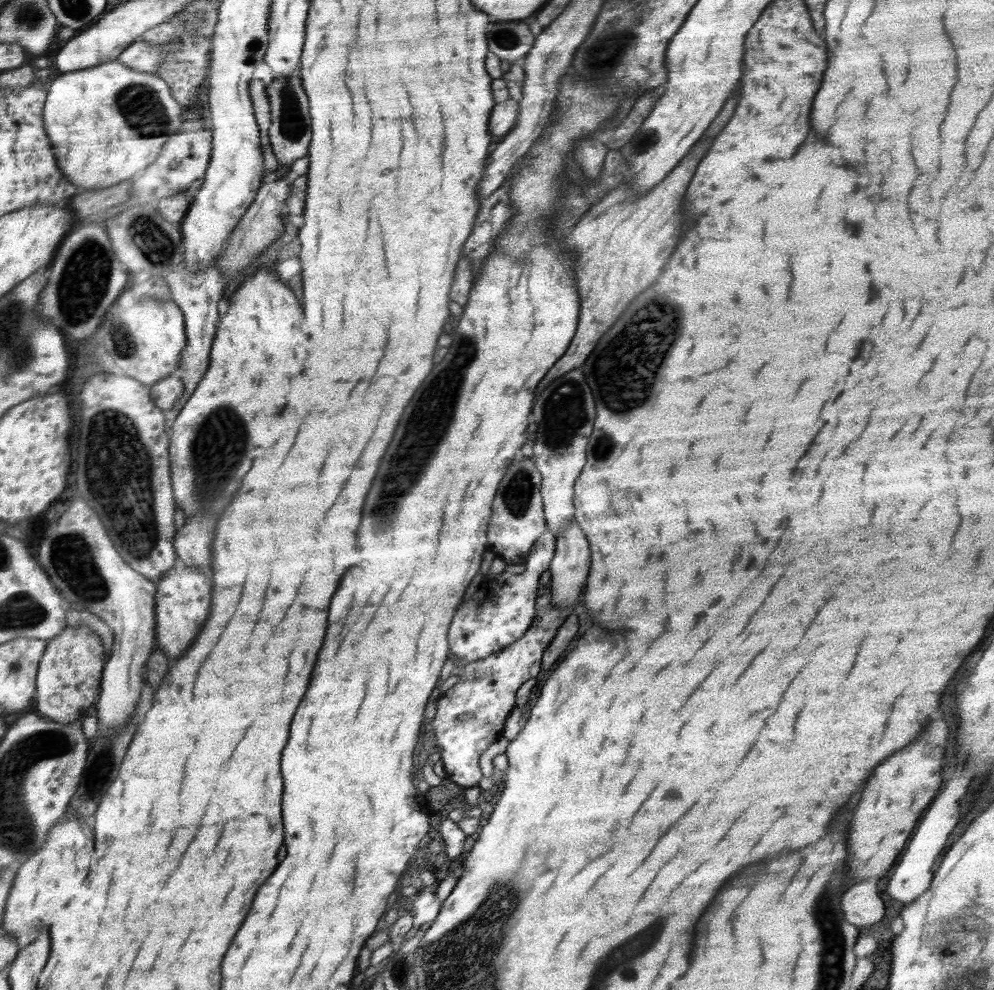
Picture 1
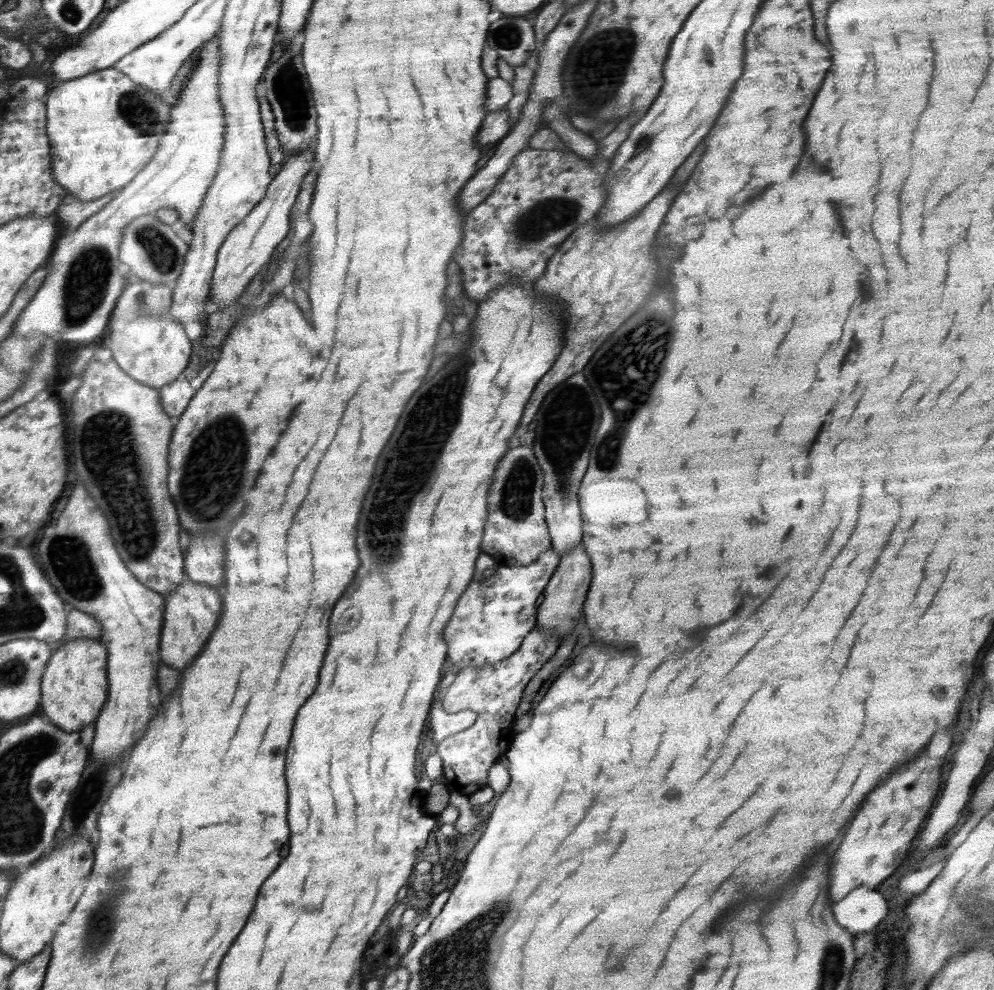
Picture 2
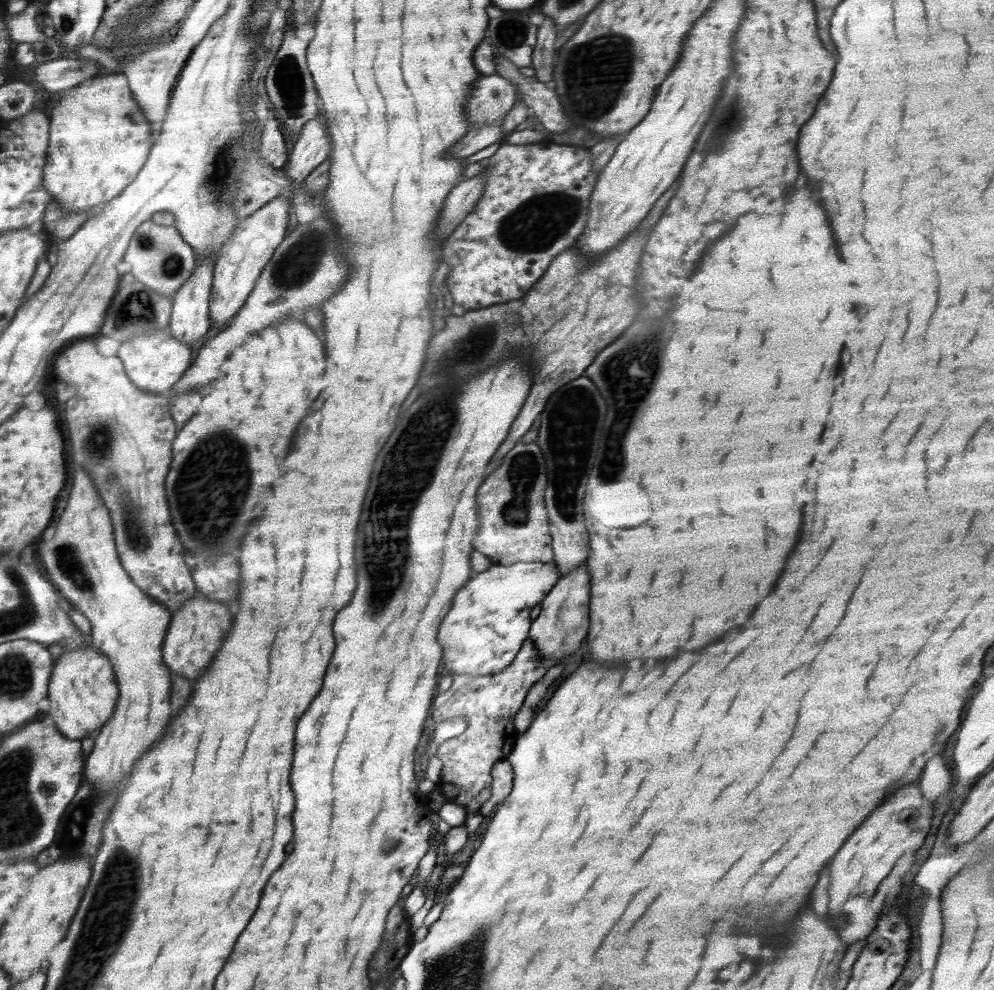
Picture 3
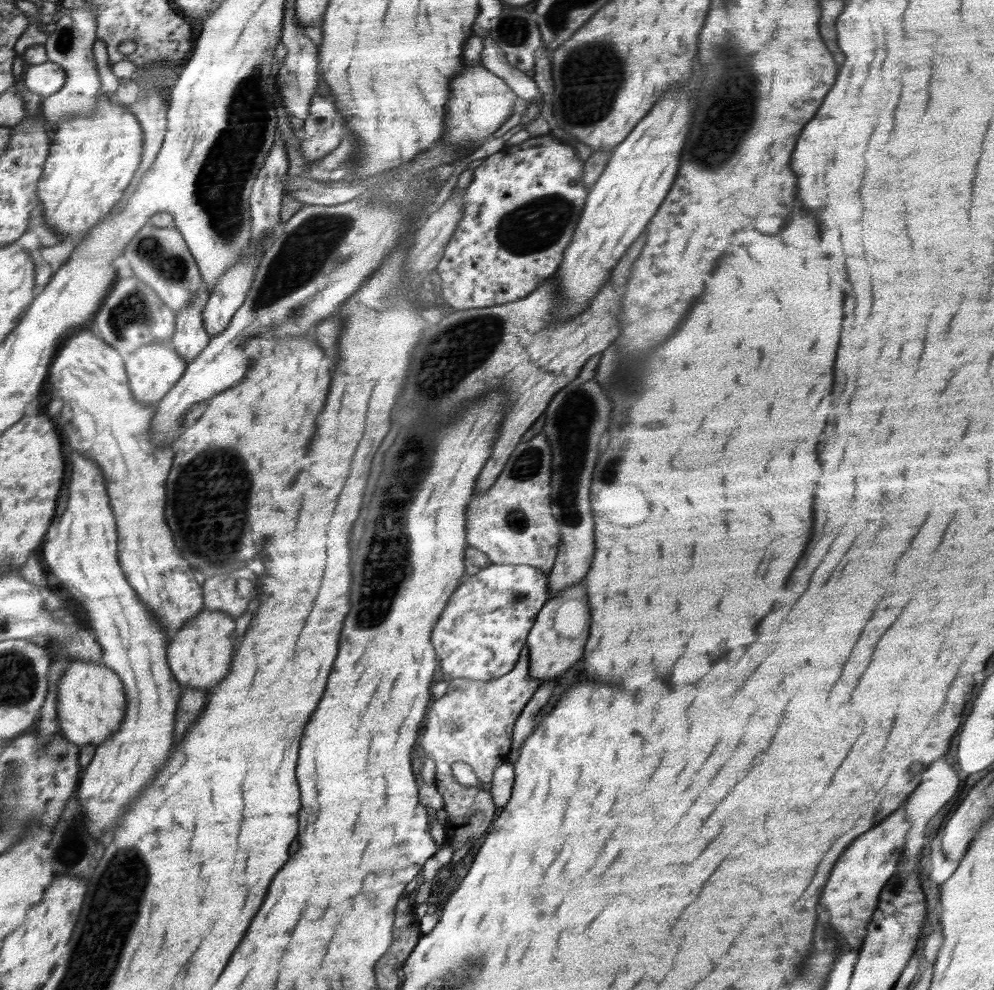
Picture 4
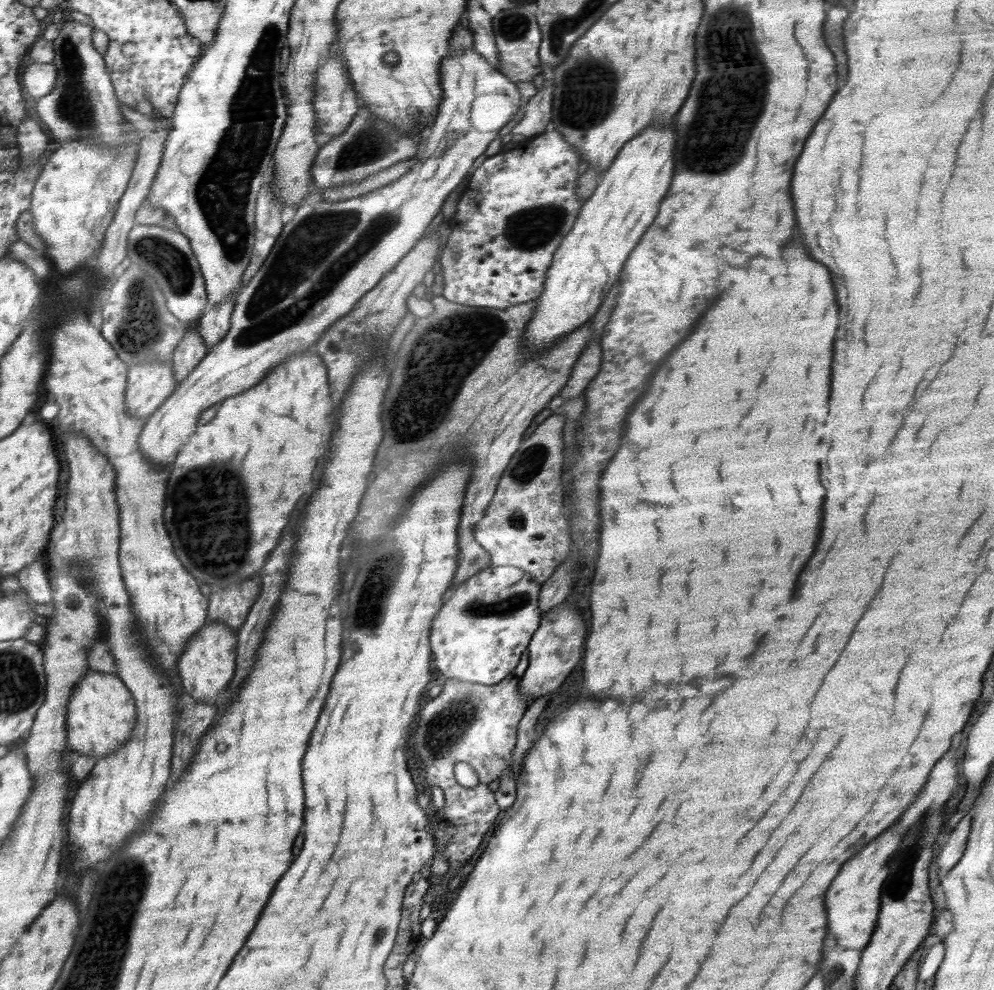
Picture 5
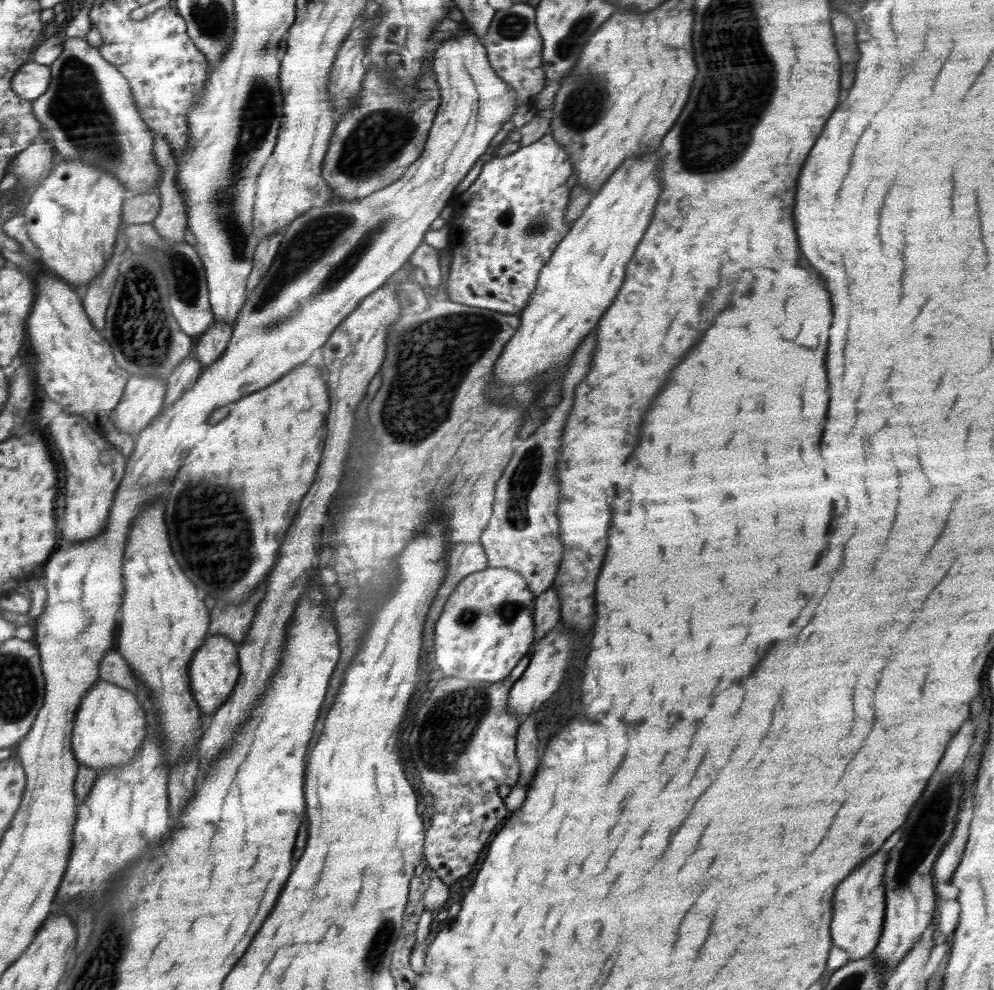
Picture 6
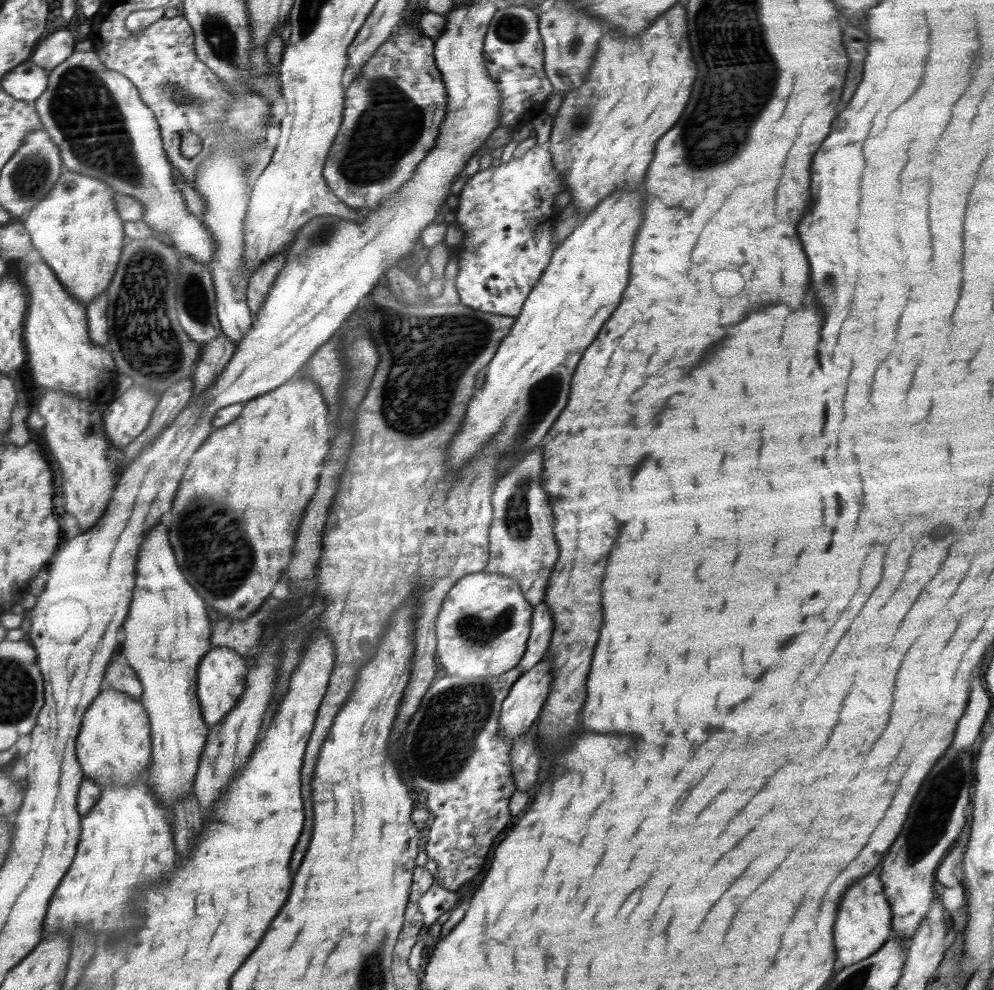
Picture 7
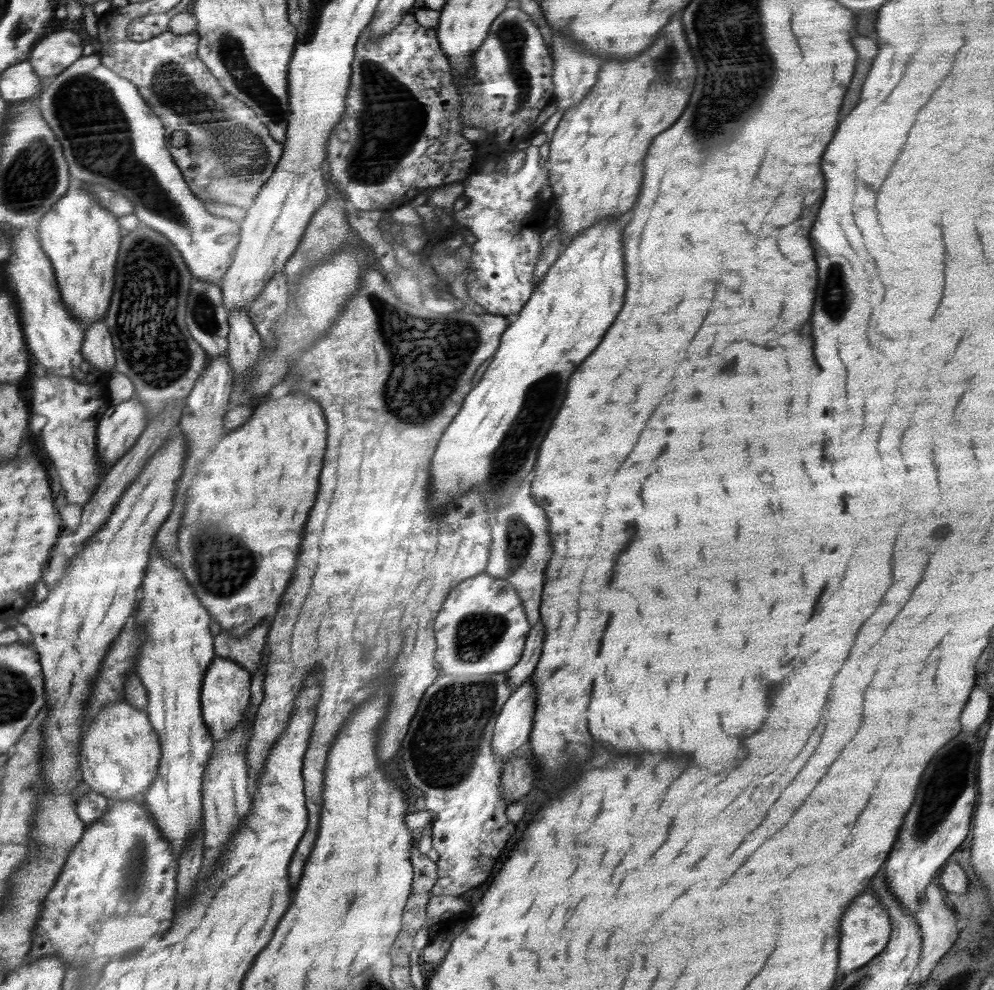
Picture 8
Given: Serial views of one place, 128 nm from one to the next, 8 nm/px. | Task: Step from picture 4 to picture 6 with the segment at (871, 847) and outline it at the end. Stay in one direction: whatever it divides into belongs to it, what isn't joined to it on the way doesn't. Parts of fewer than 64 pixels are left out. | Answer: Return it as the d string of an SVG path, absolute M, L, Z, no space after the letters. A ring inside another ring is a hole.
M900 830L892 834L890 840L884 842L884 846L872 858L868 858L860 868L856 868L856 872L852 872L836 888L834 920L830 924L830 932L834 938L834 946L848 950L849 958L853 961L870 956L879 943L878 939L882 934L885 919L884 866L886 866L890 850L896 846L898 840L900 840Z

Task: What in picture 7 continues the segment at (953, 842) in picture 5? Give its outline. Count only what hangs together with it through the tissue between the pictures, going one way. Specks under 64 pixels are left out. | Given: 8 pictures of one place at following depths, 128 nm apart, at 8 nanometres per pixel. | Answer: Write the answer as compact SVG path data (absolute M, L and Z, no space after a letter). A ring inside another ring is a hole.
M964 823L964 828L956 841L956 847L941 860L935 871L935 879L946 887L954 887L962 884L963 879L963 856L965 855L966 844L970 836L970 826Z

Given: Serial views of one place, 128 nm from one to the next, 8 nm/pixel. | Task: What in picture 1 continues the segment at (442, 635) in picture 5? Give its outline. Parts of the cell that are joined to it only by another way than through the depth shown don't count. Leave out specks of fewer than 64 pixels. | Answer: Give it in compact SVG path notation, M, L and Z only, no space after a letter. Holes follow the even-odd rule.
M546 529L530 549L524 572L484 578L474 596L458 605L454 624L450 622L452 630L448 630L448 642L454 656L469 663L482 660L516 642L530 628L535 615L539 580L541 574L549 570L555 544L556 536Z

